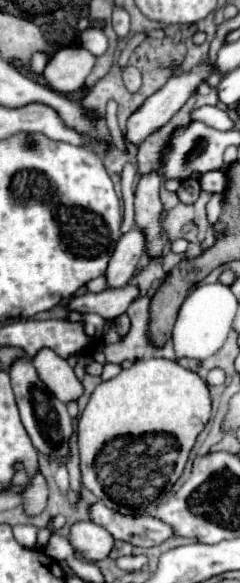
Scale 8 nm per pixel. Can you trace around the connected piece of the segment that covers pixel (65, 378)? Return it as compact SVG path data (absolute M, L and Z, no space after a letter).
M42 348L32 358L32 364L40 374L40 380L52 390L52 394L56 394L56 398L60 398L62 402L78 400L78 396L82 394L82 384L74 376L72 366L62 356L58 356L50 348Z

